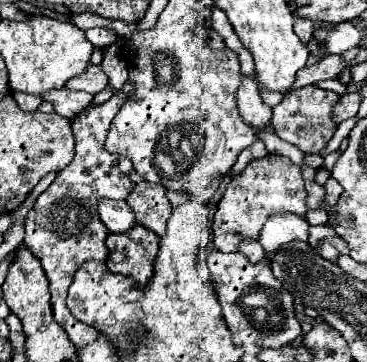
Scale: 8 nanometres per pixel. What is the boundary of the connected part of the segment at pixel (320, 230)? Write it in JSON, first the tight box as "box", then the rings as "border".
{"box":[308,224,348,262],"border":[[[328,224],[322,226],[310,226],[310,238],[308,244],[326,260],[336,262],[340,252],[348,252],[348,246],[340,236],[336,236],[334,228]]]}

